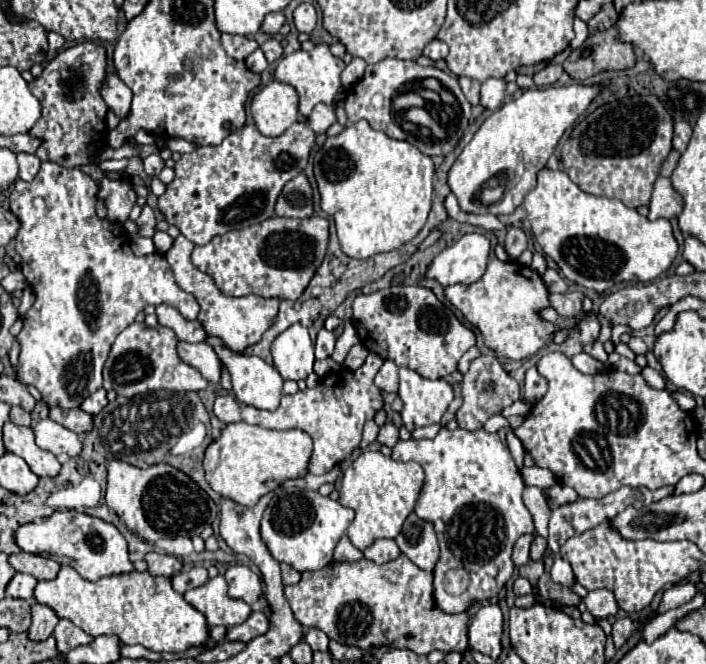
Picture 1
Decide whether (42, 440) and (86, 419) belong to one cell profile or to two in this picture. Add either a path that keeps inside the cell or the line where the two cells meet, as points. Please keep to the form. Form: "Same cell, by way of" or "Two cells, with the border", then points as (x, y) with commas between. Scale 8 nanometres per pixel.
Two cells, with the border (48, 416), (64, 426), (64, 428), (68, 428), (68, 430), (82, 436)

